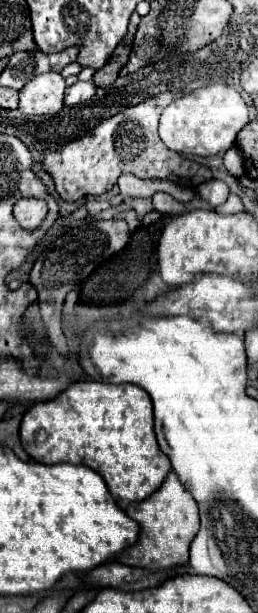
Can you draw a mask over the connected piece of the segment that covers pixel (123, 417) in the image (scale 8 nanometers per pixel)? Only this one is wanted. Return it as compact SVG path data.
M96 380L74 382L54 400L34 404L26 410L20 426L20 440L24 450L42 464L70 462L96 470L106 480L110 494L122 510L126 510L132 502L140 502L154 494L170 472L170 460L160 450L154 436L152 400L136 384L106 384Z

